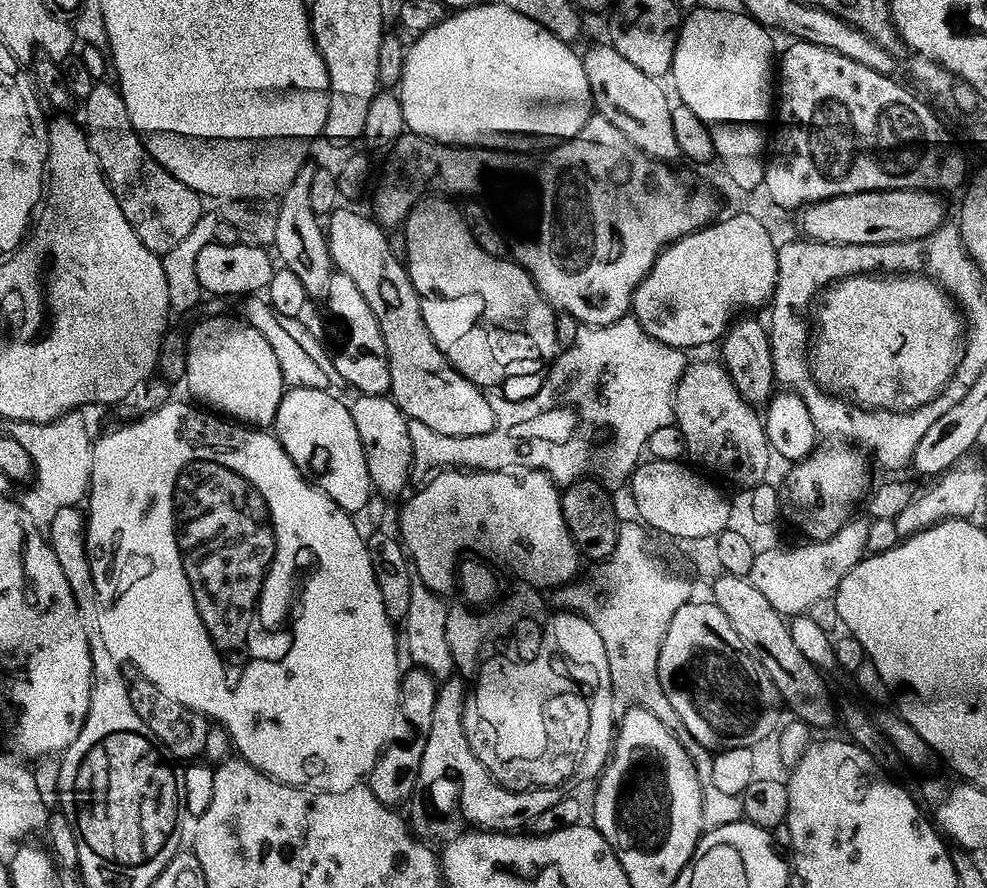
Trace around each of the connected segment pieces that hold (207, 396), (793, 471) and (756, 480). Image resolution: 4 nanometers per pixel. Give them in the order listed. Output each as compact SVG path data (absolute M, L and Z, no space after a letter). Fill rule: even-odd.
M216 316L202 321L186 337L188 353L183 383L188 384L201 405L261 430L275 425L278 406L286 391L282 366L278 366L270 342L266 342L254 326L240 318L227 320Z
M848 442L826 444L804 460L795 461L779 489L783 519L788 519L809 541L828 539L847 523L854 512L852 507L859 502L860 495L862 500L868 484L868 464L859 447Z
M696 360L687 365L682 378L676 383L676 393L672 395L672 414L676 427L682 430L682 438L687 455L693 456L704 468L717 472L724 480L737 484L740 490L751 490L757 484L765 483L767 474L768 439L761 413L753 405L747 404L723 363L712 360Z

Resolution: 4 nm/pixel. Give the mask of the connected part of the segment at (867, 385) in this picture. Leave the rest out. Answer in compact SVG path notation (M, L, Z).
M863 274L847 276L829 284L819 293L816 308L816 325L810 328L810 359L812 362L812 377L825 392L839 394L841 397L856 396L857 405L865 408L885 408L890 411L908 412L919 408L924 403L934 399L947 386L960 363L962 341L966 336L966 321L952 296L931 275L927 274Z

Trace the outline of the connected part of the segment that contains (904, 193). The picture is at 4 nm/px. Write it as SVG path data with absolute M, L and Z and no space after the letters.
M891 188L816 200L799 213L798 228L809 241L824 244L894 243L920 239L945 223L944 204L936 196L939 195L932 190Z

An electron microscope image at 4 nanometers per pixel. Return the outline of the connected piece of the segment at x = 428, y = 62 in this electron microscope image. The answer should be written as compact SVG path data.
M482 2L473 8L462 8L445 15L438 26L419 33L416 40L407 45L404 54L404 69L398 85L398 95L404 115L404 127L409 133L425 136L438 144L449 146L504 146L511 136L549 136L552 142L563 142L582 130L589 116L593 115L593 102L590 83L586 80L586 71L583 70L581 53L567 40L559 40L549 28L543 28L538 22L518 14L518 10L510 10L503 2L488 4Z

